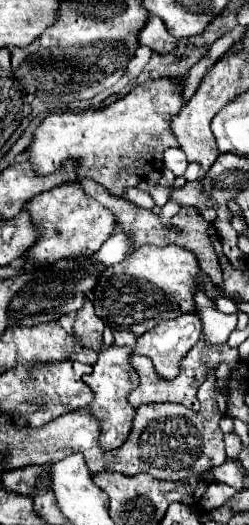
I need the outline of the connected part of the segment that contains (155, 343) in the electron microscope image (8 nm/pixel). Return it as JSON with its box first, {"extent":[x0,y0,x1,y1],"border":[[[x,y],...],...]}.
{"extent":[135,314,201,378],"border":[[[181,314],[175,320],[163,320],[137,338],[135,354],[151,358],[159,378],[175,378],[179,360],[199,342],[201,320],[197,314]]]}

